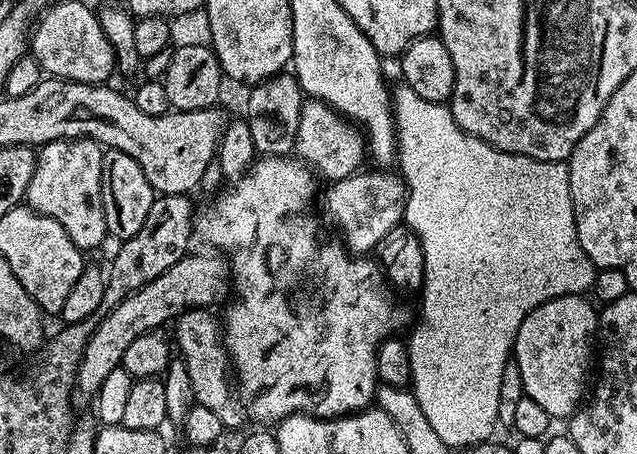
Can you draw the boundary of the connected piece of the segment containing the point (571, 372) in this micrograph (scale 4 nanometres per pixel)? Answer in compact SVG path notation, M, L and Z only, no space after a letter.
M565 294L535 307L517 333L513 354L524 395L535 400L554 419L568 419L586 397L585 381L589 378L596 330L597 314L592 304L581 294Z

